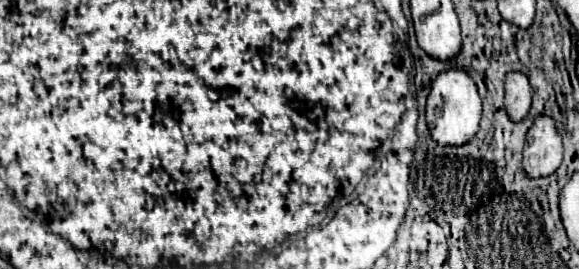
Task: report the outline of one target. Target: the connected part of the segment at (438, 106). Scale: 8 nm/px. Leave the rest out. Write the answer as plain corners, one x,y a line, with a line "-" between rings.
452,67
448,71
442,71
434,79
426,105
426,123
434,141
438,141
440,145
464,145
476,135
480,115
482,115
482,101
478,95
478,87
474,79
470,79
466,69

